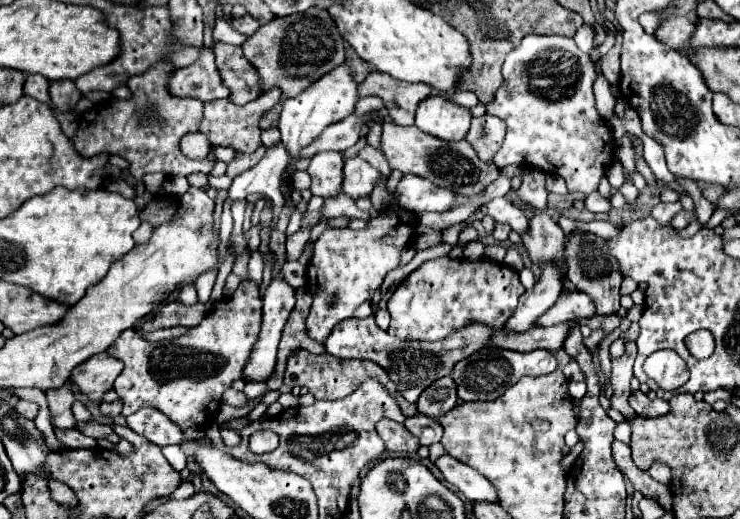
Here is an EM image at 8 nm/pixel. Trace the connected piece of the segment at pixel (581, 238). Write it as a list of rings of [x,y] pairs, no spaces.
[[[573,232],[567,236],[567,248],[565,248],[565,256],[569,260],[569,270],[567,270],[567,280],[581,292],[589,294],[597,306],[597,314],[601,316],[611,316],[617,314],[617,310],[621,308],[619,304],[619,286],[623,282],[621,272],[619,272],[619,264],[617,260],[613,260],[613,256],[609,254],[609,248],[605,244],[603,238],[595,236],[595,234],[583,234],[583,232]]]

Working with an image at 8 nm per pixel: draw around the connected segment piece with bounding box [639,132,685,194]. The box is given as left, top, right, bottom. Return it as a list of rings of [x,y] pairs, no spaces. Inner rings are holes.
[[[643,132],[639,134],[639,138],[641,138],[641,142],[643,142],[643,158],[645,158],[645,162],[649,164],[649,168],[653,170],[655,178],[661,180],[661,182],[665,182],[667,188],[671,188],[671,190],[675,190],[675,192],[679,192],[679,194],[685,192],[685,188],[683,188],[681,184],[677,184],[677,182],[675,182],[675,176],[667,170],[661,144],[657,144],[653,138],[645,136]]]

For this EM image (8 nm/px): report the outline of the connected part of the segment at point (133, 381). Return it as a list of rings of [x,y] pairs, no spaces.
[[[247,276],[231,298],[217,302],[199,326],[179,338],[147,342],[135,330],[125,330],[107,350],[125,364],[113,386],[123,400],[121,414],[129,416],[137,408],[151,406],[169,416],[181,430],[207,426],[221,404],[221,394],[233,380],[245,380],[243,368],[261,332],[261,304],[259,282]]]

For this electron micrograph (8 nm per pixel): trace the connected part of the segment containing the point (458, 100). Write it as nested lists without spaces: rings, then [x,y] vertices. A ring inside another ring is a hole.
[[[455,90],[455,92],[453,92],[451,96],[447,96],[447,98],[449,98],[449,102],[459,104],[459,106],[465,106],[465,108],[473,108],[473,106],[479,104],[477,96],[475,96],[473,92],[469,92],[469,90]]]

